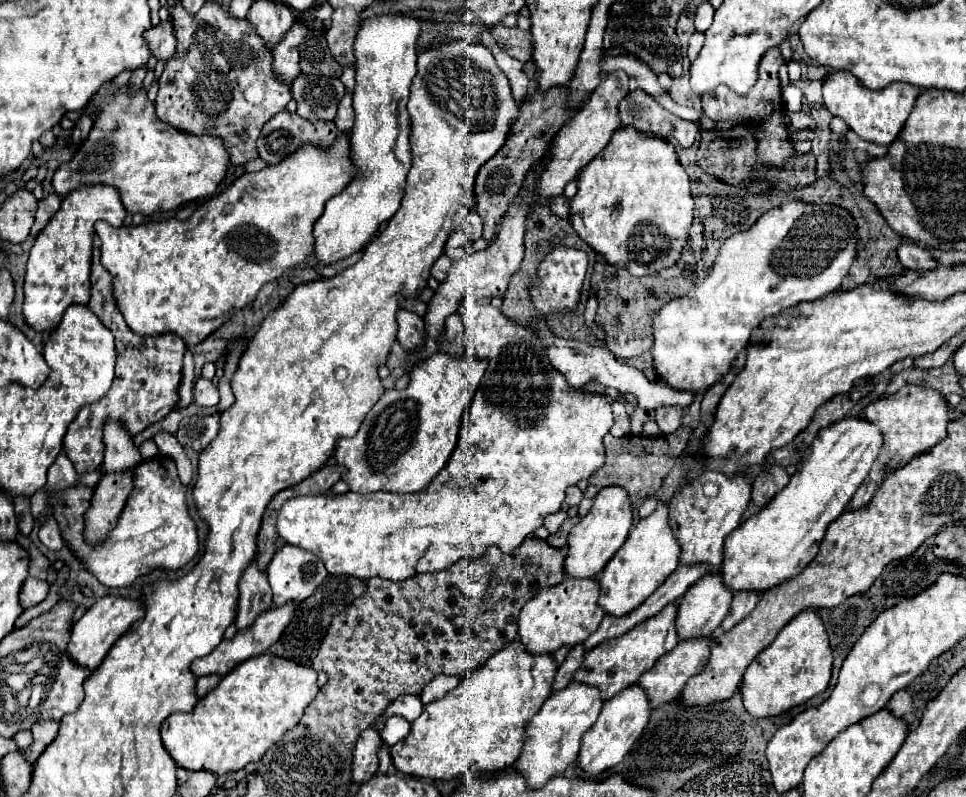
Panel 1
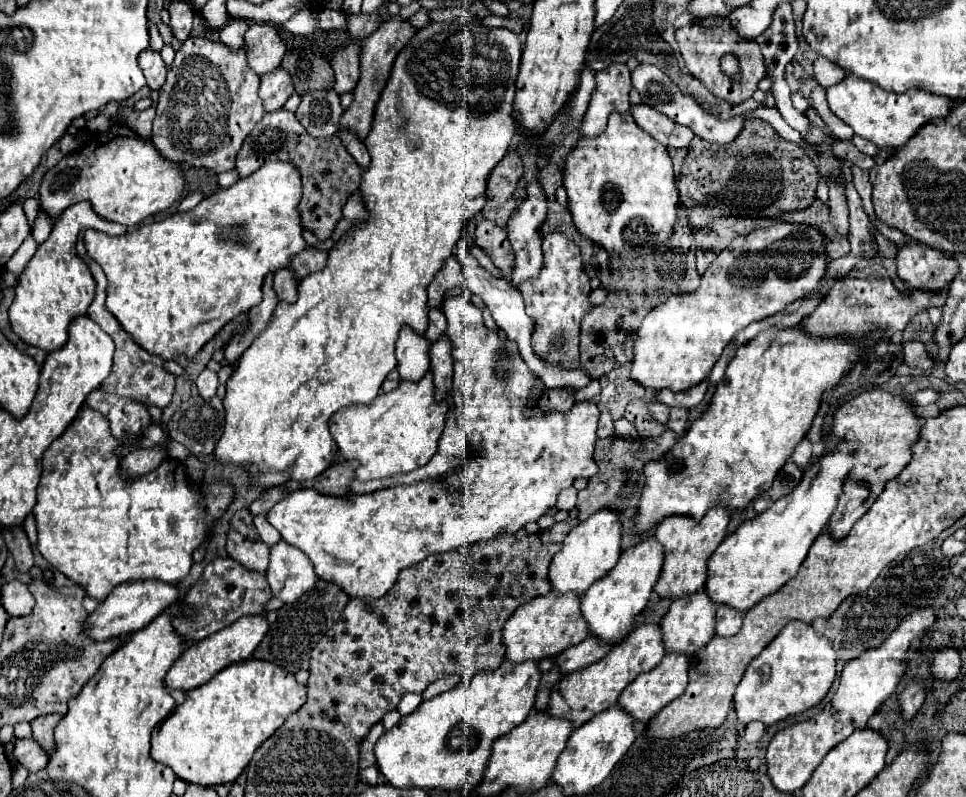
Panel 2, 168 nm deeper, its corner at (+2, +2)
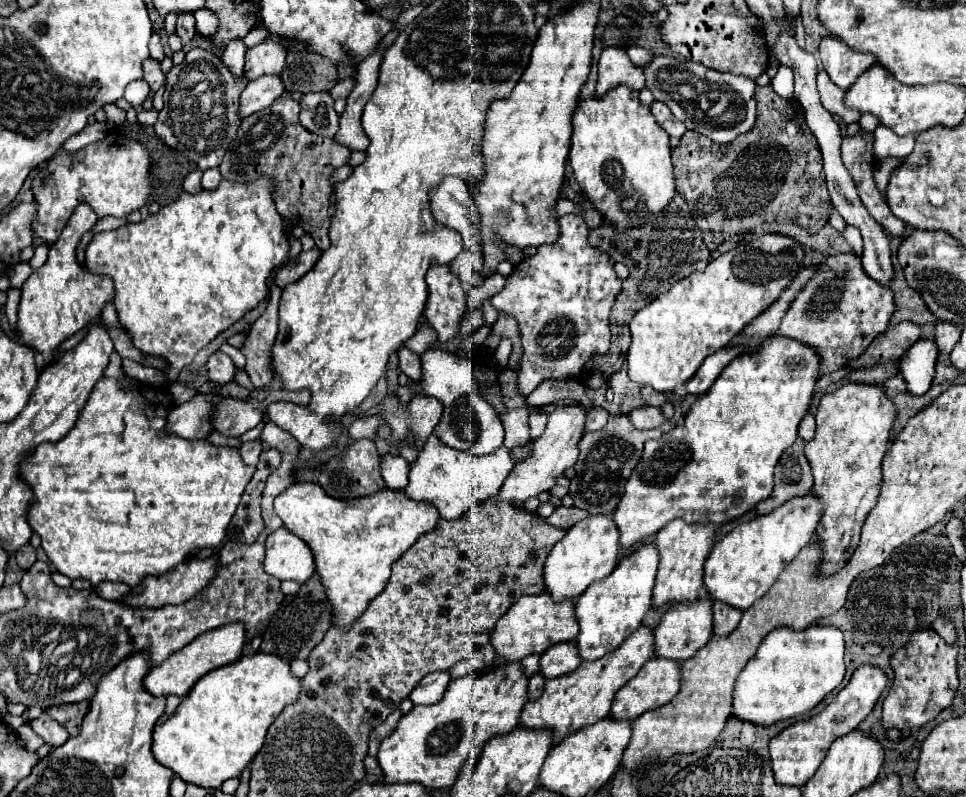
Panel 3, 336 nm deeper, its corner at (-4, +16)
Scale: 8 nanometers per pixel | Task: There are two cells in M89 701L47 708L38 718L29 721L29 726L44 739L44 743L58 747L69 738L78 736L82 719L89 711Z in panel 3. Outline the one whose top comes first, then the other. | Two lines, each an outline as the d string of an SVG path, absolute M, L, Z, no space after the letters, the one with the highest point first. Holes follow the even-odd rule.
M83 700L80 703L52 706L51 708L47 708L45 712L52 719L57 720L59 724L62 724L70 737L76 737L80 732L82 719L88 714L89 701Z
M44 711L35 720L29 721L29 726L37 736L41 736L44 739L44 743L58 747L61 744L65 744L71 738L66 731L66 728L59 724L57 720L52 719Z

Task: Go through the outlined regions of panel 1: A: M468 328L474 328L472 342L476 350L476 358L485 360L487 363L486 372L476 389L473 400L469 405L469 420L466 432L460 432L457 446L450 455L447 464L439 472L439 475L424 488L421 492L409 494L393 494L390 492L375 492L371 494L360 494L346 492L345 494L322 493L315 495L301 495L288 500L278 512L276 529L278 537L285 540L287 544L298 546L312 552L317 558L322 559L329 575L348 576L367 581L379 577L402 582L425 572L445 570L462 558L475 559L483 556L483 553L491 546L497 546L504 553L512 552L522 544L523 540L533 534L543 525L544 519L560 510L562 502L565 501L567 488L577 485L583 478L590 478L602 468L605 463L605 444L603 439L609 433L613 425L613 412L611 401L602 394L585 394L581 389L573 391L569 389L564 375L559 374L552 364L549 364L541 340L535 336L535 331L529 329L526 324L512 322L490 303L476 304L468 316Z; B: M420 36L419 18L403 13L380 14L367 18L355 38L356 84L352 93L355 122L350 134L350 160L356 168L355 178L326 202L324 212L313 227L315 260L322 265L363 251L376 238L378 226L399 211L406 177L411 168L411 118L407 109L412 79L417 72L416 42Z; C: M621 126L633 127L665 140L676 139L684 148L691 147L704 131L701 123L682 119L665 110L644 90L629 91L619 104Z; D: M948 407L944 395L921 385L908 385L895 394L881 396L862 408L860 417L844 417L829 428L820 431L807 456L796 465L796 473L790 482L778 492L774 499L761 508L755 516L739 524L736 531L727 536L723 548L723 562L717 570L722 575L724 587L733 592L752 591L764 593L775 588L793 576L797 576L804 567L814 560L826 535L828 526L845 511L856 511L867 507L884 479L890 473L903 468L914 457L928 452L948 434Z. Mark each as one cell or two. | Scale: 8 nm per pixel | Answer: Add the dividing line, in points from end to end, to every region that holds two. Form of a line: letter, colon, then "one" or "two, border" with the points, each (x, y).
A: one
B: one
C: one
D: two, border (859, 417), (873, 423), (879, 429), (883, 443), (871, 468), (849, 499), (848, 509)

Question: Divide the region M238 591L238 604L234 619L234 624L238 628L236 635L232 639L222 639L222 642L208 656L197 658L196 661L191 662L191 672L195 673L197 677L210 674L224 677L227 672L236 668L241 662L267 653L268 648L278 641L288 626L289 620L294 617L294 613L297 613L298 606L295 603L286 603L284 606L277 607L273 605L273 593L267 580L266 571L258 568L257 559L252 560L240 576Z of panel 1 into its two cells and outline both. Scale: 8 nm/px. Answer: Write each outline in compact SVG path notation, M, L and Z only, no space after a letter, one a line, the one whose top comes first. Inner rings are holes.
M257 559L252 560L248 567L245 568L242 576L240 576L238 591L238 604L234 624L236 624L238 630L244 630L244 628L249 628L255 622L255 618L262 614L262 612L265 612L269 607L273 607L273 593L270 583L268 583L266 571L258 568Z
M295 603L269 607L269 609L255 618L255 622L249 628L237 630L234 638L228 640L222 639L222 642L208 656L197 658L196 661L191 662L191 672L195 673L197 677L208 676L210 674L224 677L227 672L236 668L241 662L267 653L268 648L278 641L286 626L288 626L289 620L294 617L294 613L297 613L297 607Z

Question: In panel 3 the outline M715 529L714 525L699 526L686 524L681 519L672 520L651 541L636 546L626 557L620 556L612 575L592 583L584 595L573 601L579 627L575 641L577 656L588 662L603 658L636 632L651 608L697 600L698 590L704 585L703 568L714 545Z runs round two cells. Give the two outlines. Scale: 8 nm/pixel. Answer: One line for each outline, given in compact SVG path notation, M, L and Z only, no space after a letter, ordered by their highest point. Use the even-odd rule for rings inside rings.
M676 519L651 538L659 554L658 571L651 599L652 608L661 609L665 605L671 607L674 604L697 600L698 590L704 585L703 568L714 545L715 529L714 525L686 524L685 520Z
M643 542L632 553L619 559L612 575L592 583L584 595L575 599L575 617L579 627L575 644L577 656L582 661L591 662L603 658L612 650L619 648L628 636L641 626L642 619L651 607L652 593L658 571L659 554L653 542Z

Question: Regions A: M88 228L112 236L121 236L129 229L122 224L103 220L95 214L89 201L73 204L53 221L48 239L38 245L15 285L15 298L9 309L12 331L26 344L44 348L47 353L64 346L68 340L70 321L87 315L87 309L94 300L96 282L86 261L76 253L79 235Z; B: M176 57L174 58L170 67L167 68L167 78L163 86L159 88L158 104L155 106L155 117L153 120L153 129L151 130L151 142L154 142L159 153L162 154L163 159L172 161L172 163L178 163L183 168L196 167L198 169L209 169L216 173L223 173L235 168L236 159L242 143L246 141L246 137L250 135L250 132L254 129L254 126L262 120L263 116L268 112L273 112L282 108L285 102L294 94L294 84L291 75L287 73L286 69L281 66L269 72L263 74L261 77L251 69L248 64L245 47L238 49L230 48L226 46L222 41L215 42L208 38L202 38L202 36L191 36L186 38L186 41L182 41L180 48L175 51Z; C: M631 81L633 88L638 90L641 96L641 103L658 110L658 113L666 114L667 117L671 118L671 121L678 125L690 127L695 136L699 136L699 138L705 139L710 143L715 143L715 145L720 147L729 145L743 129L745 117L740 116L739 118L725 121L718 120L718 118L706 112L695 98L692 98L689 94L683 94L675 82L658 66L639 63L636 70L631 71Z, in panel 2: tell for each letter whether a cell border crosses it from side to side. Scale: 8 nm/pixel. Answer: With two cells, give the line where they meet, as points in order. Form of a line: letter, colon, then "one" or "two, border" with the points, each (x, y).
A: one
B: two, border (261, 77), (258, 96), (267, 112)
C: one

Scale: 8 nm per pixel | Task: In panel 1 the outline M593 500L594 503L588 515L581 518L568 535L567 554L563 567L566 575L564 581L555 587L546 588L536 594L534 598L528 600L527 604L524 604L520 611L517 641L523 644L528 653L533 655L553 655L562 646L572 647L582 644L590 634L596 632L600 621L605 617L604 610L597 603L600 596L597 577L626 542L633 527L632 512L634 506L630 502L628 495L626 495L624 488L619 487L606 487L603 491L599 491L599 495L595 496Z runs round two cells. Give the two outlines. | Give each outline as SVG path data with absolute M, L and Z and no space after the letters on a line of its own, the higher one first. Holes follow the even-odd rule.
M606 487L593 498L588 515L572 528L568 535L564 572L572 579L597 579L608 562L620 551L633 527L633 504L624 488Z
M566 576L560 584L544 589L524 604L518 618L517 641L533 655L553 655L562 646L582 644L590 634L596 632L605 617L604 610L597 603L599 596L597 579L572 579Z

